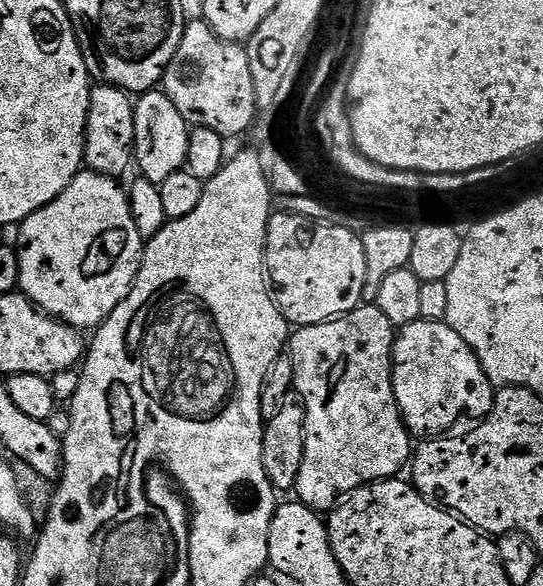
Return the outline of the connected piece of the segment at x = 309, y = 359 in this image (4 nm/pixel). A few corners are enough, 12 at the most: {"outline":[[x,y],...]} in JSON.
{"outline":[[378,306],[290,335],[298,501],[402,475],[397,327]]}

